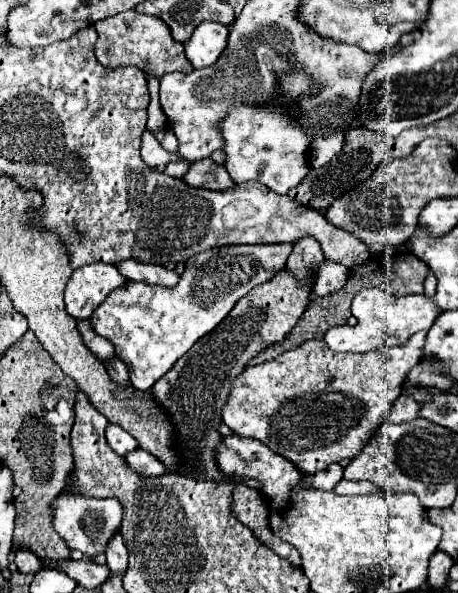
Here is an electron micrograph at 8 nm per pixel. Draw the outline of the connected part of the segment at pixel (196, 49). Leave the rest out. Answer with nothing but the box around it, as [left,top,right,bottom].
[185,21,229,69]

